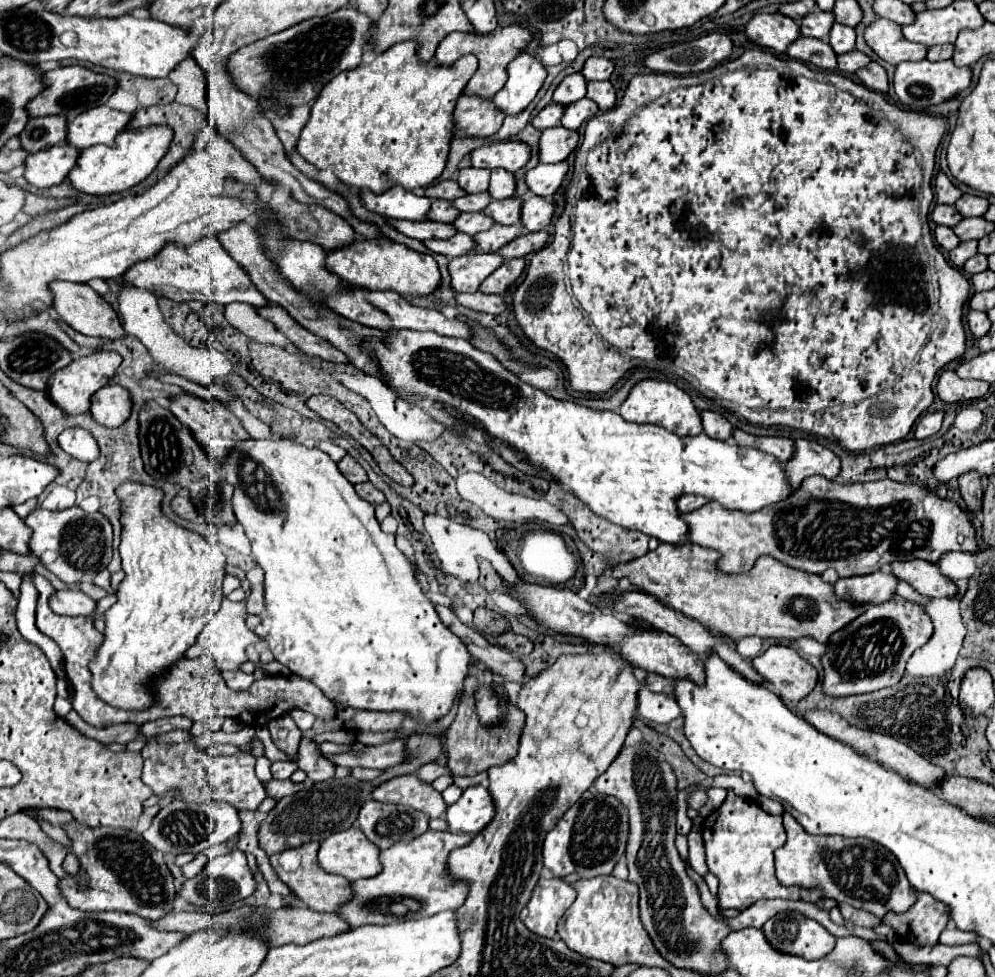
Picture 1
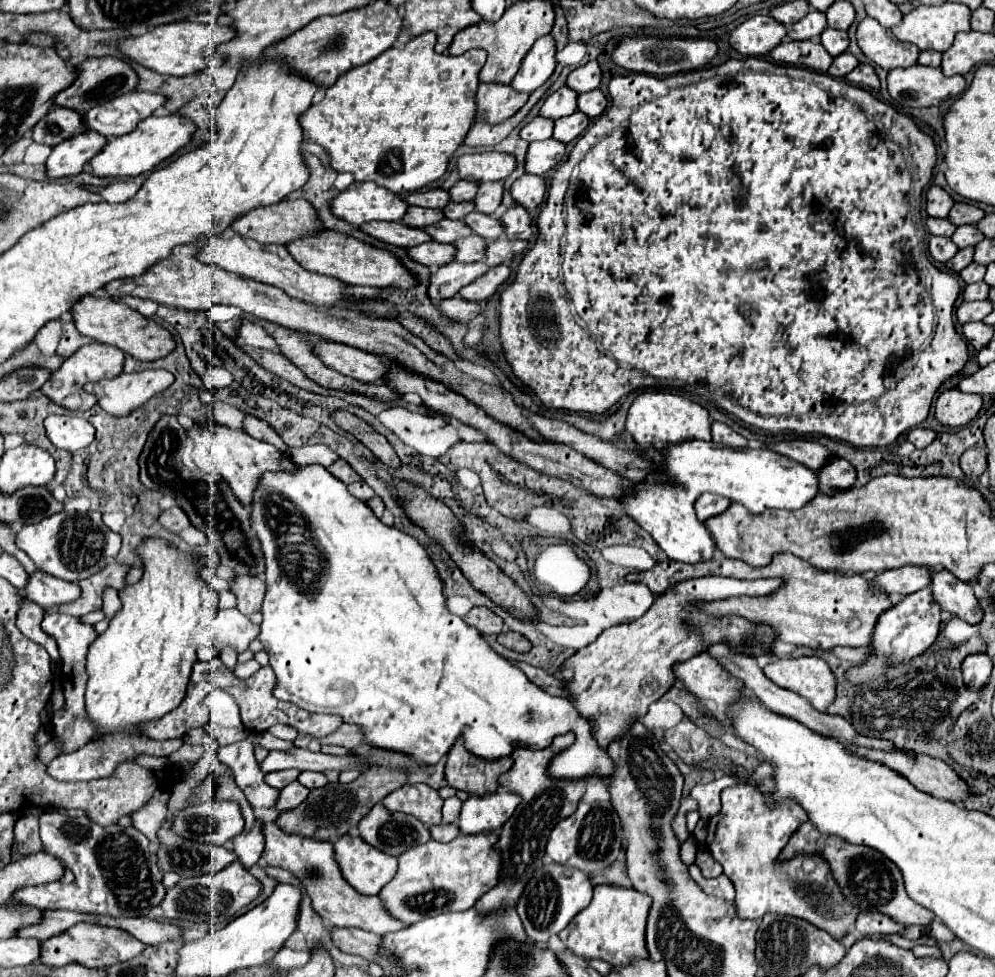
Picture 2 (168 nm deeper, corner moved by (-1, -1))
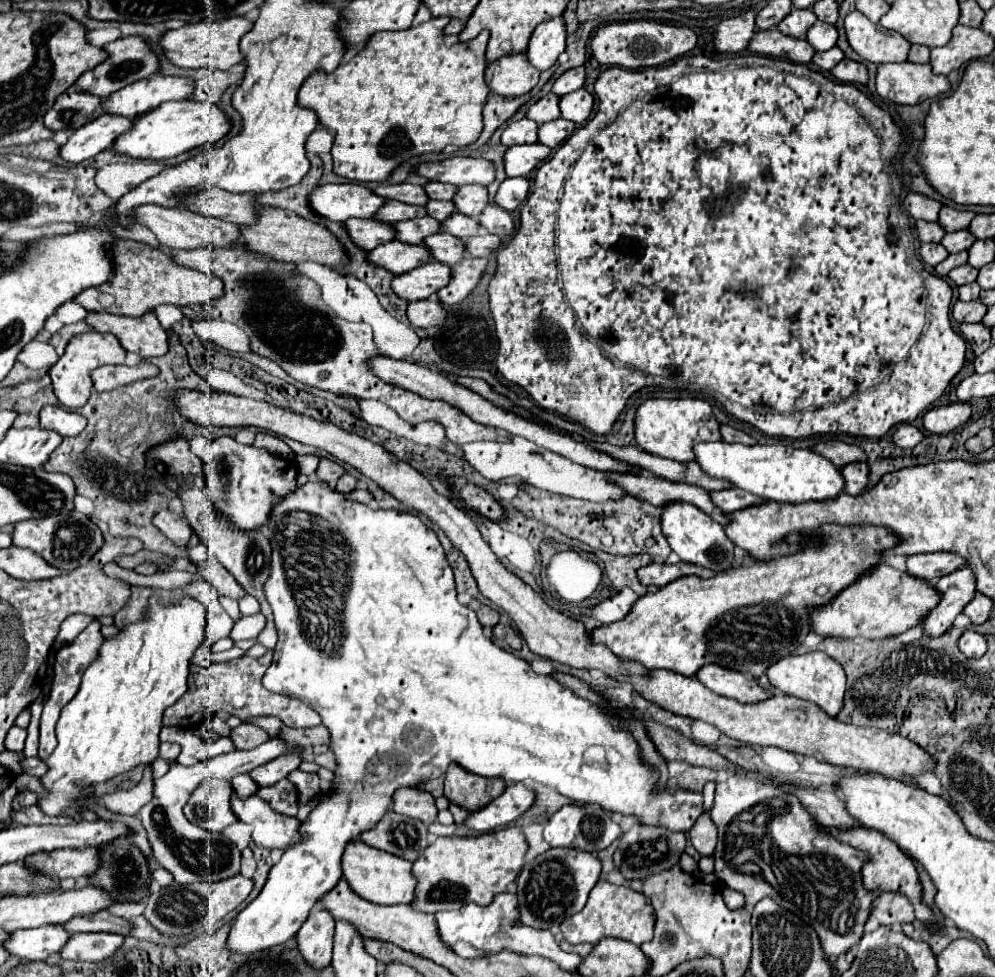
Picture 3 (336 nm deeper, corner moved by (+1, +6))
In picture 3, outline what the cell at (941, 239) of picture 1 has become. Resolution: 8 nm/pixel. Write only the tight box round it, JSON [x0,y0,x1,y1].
[919,243,947,267]

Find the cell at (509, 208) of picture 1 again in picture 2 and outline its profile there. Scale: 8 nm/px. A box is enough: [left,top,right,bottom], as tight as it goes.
[465,210,505,240]

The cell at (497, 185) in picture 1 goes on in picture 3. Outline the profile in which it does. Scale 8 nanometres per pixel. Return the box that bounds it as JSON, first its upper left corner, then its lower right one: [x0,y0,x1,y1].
[453,187,489,219]

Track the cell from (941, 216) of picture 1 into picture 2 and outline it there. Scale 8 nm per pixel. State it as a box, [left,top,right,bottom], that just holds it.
[927,218,955,236]

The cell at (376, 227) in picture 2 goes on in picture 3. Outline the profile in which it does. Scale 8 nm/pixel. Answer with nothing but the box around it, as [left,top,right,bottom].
[343,219,395,251]

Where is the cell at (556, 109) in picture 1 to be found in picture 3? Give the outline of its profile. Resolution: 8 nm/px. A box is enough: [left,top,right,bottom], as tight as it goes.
[501,119,537,147]

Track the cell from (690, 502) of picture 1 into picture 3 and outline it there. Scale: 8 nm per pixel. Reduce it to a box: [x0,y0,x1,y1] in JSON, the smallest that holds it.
[711,489,767,513]

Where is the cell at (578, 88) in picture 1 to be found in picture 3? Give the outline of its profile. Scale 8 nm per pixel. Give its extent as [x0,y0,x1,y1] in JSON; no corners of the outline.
[525,93,559,123]

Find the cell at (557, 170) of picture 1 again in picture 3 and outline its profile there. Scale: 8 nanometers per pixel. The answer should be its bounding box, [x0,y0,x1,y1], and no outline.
[495,177,529,211]

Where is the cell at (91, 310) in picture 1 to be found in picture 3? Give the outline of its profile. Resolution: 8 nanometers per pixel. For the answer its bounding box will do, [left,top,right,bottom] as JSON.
[85,311,169,359]

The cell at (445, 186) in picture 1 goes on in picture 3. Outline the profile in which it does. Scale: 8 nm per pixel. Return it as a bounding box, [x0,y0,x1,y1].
[373,183,427,205]

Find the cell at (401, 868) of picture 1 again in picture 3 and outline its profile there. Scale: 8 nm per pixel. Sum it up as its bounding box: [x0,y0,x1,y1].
[411,825,529,913]

